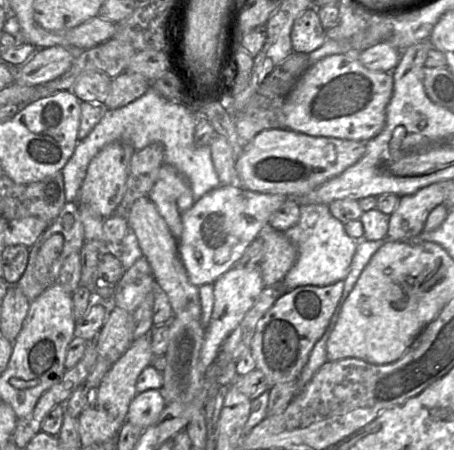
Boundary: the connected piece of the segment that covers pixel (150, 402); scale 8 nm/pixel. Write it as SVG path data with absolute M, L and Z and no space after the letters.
M158 389L137 393L131 401L126 421L146 429L153 424L165 407L165 400Z

